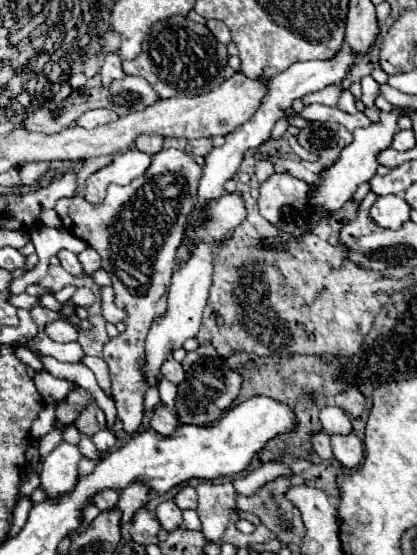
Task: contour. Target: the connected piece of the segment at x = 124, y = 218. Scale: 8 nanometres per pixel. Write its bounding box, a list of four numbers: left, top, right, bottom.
[55,148,203,435]

